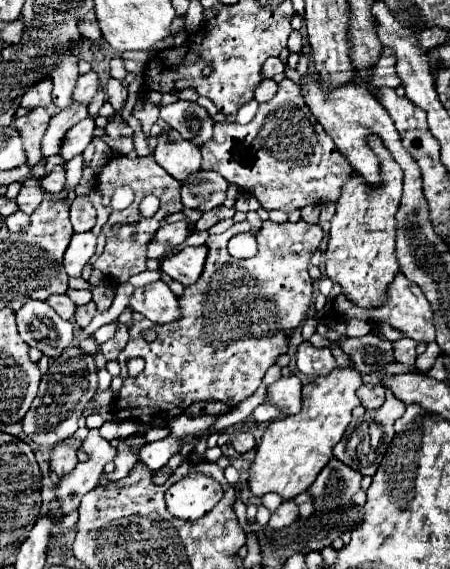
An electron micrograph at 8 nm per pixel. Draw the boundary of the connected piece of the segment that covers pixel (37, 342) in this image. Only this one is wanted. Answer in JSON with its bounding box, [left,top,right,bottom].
[16,301,74,357]

